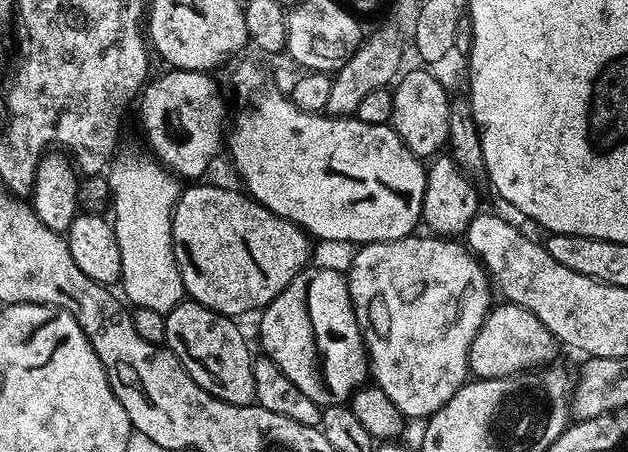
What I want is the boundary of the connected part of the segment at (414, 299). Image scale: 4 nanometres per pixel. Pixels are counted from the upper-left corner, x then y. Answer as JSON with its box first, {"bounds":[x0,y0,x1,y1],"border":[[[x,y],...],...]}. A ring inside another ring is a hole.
{"bounds":[346,235,493,419],"border":[[[438,235],[419,236],[402,237],[396,241],[372,241],[356,248],[359,250],[356,251],[355,258],[351,261],[351,273],[346,274],[347,286],[351,292],[351,302],[355,308],[359,326],[363,329],[363,344],[369,347],[370,376],[373,378],[374,384],[381,391],[385,391],[385,395],[396,404],[396,407],[403,413],[404,418],[407,419],[411,419],[411,417],[420,417],[420,419],[430,417],[465,384],[469,377],[467,367],[469,347],[474,343],[477,331],[483,326],[483,320],[487,318],[488,313],[493,308],[493,302],[491,302],[493,289],[489,284],[489,278],[482,264],[477,260],[475,254],[467,248],[466,244],[455,239],[444,239]]]}

